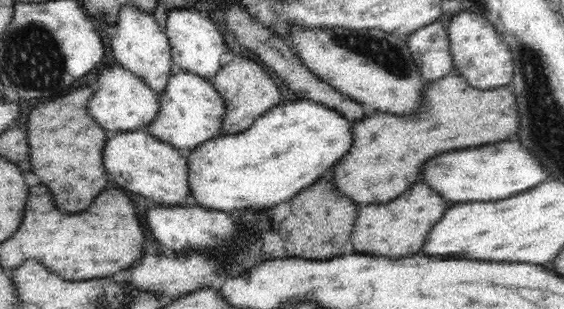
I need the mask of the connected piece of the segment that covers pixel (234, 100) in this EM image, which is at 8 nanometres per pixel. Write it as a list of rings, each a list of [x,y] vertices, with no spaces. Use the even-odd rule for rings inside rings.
[[[239,51],[230,63],[218,69],[216,75],[210,79],[210,83],[225,102],[224,119],[221,120],[220,127],[221,135],[246,131],[262,113],[283,103],[280,89],[268,73],[269,70],[256,58]]]

